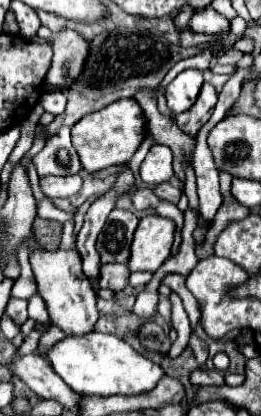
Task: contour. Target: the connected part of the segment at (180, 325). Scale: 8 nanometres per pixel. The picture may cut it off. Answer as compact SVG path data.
M176 293L170 295L170 301L172 301L172 327L178 331L178 337L176 337L176 341L172 343L172 347L170 347L170 351L168 351L166 355L168 355L170 359L174 359L174 357L178 357L178 355L186 349L186 345L188 345L188 339L190 339L190 321L188 321L188 315L186 315L186 311L184 311L182 299L180 299Z

